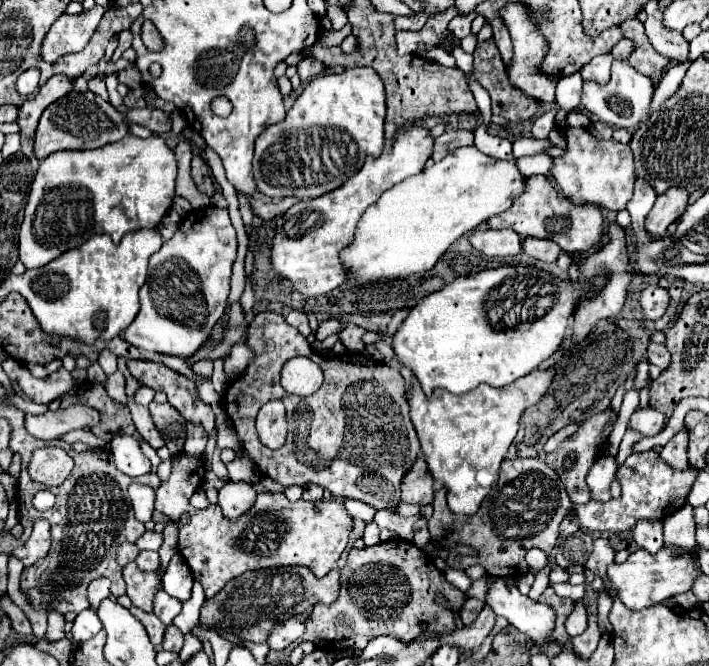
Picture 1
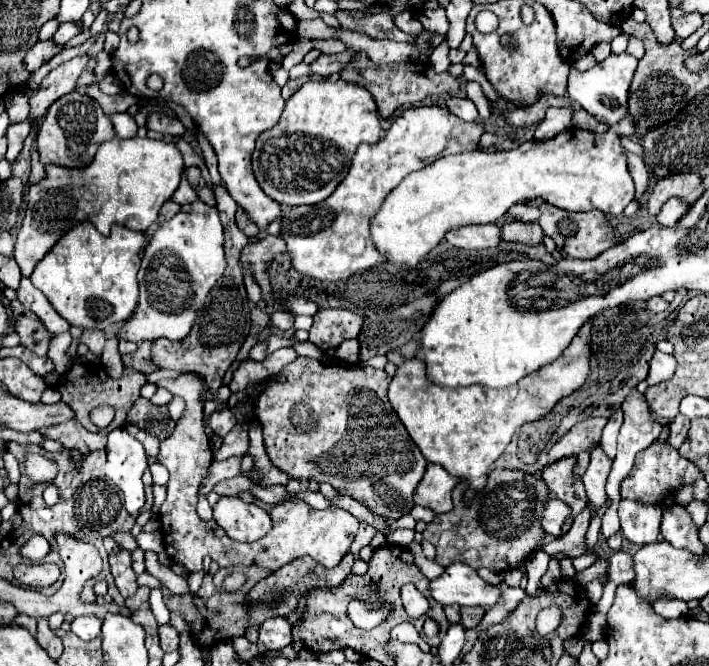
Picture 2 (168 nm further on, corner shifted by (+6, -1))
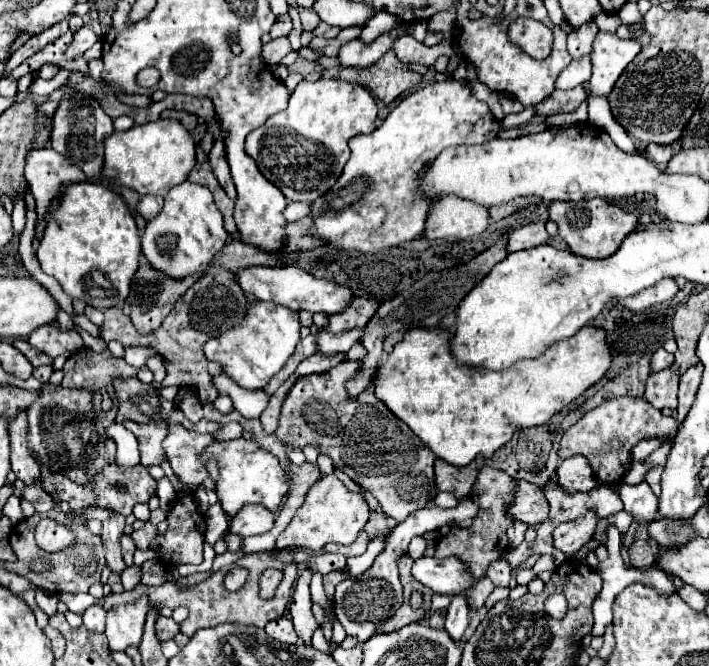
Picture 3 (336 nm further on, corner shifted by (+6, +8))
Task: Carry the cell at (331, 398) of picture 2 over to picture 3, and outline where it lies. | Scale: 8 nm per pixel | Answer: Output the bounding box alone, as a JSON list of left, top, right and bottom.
[274,360,436,522]

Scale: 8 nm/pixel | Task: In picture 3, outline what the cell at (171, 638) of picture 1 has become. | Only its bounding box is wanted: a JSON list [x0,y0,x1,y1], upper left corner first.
[156,616,180,642]

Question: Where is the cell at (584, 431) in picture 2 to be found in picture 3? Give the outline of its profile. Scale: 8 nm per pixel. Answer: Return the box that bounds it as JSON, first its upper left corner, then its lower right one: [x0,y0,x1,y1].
[558,396,678,484]

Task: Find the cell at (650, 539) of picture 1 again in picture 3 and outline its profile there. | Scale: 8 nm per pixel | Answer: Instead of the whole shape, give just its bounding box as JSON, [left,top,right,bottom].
[620,482,658,526]

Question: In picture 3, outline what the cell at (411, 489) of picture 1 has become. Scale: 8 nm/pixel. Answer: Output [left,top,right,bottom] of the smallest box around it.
[434,458,478,500]

